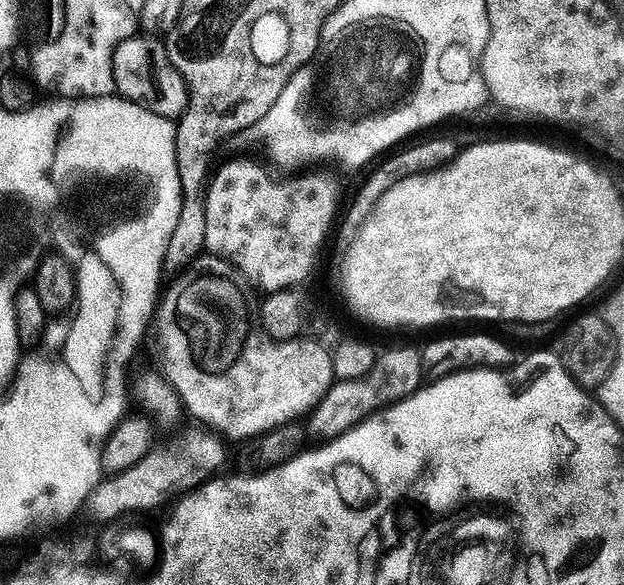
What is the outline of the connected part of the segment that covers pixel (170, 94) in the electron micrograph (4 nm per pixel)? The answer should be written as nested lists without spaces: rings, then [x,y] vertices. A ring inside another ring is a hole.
[[[134,35],[123,39],[113,49],[115,90],[126,101],[160,117],[177,119],[188,104],[188,89],[165,50],[164,40],[153,35]]]

